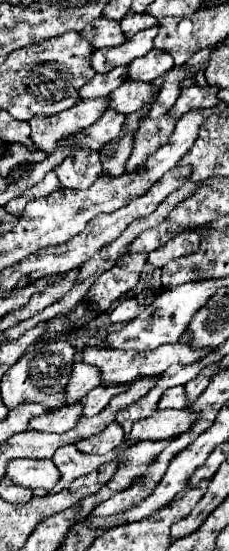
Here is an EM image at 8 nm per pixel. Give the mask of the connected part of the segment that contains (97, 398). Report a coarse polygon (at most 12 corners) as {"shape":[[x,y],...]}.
{"shape":[[131,383],[91,389],[83,397],[83,415],[97,415]]}

